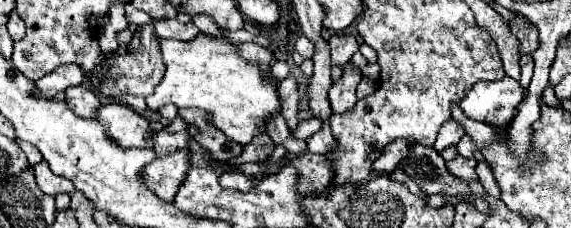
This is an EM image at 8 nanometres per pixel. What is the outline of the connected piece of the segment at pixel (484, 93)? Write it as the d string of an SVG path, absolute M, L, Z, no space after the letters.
M505 76L497 82L477 82L461 102L463 112L481 122L507 124L515 116L519 102L523 100L523 88L517 80Z

